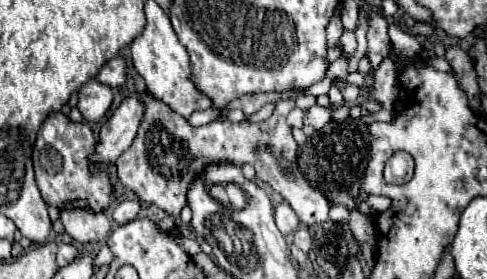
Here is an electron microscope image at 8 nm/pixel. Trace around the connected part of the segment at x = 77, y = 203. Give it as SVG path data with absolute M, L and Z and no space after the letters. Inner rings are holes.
M62 112L50 114L46 118L46 126L40 128L32 160L34 160L34 172L36 172L36 184L42 192L42 198L46 204L56 206L60 210L66 208L86 208L94 212L102 212L112 202L112 184L108 178L108 170L102 166L96 170L96 174L90 172L88 156L94 150L94 134L86 122L70 122ZM46 128L54 128L54 136L46 138Z

